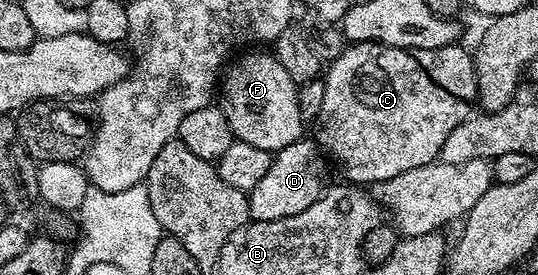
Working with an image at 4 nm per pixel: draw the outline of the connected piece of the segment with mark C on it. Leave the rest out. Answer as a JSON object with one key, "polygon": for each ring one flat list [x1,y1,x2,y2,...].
{"polygon":[[354,42,346,45,334,62,328,63,323,81,325,95,315,119,315,141,333,162,337,161,338,168,353,184,386,182,391,176,399,176,399,172,438,161,447,136,474,113,479,98,473,55,461,44,434,50,407,50,404,46,382,46,379,42]]}

